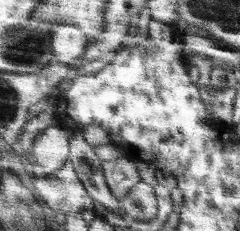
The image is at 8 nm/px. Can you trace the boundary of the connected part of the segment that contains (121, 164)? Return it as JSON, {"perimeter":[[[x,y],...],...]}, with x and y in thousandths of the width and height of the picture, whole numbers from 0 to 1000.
{"perimeter":[[[521,675],[471,693],[421,688],[421,736],[429,736],[438,788],[479,857],[521,853],[554,805],[588,788],[588,758],[563,710],[567,697]]]}

